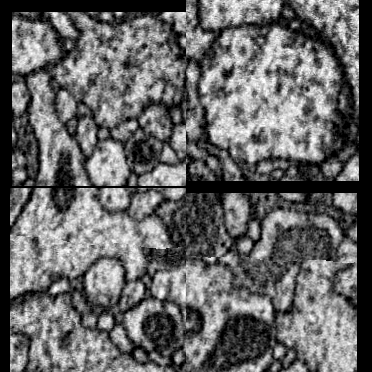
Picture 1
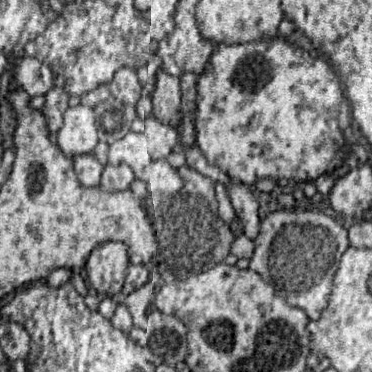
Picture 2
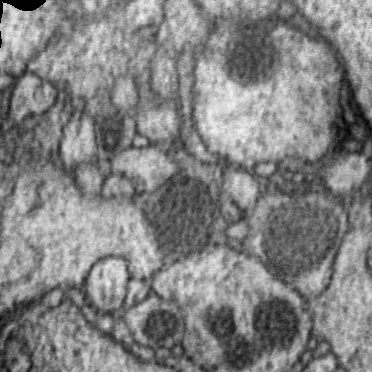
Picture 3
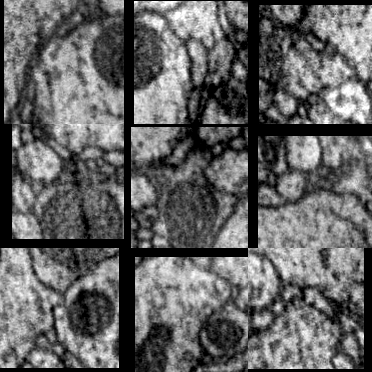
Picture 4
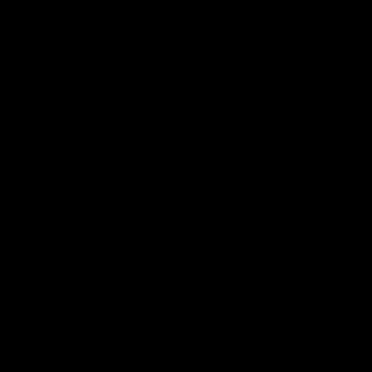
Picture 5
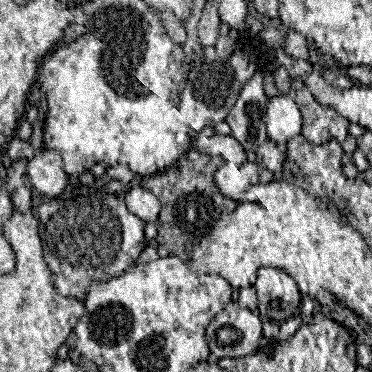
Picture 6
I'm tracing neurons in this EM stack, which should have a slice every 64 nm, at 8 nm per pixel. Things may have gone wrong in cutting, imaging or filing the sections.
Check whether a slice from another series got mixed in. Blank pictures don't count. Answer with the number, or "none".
none

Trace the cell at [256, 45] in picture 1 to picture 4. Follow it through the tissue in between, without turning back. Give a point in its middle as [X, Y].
[114, 89]

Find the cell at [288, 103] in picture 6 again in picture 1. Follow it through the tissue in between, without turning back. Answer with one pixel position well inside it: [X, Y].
[107, 169]

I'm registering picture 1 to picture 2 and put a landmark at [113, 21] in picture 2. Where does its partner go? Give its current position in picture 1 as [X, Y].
[142, 49]

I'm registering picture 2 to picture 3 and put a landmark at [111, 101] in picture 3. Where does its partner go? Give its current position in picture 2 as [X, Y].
[110, 86]

